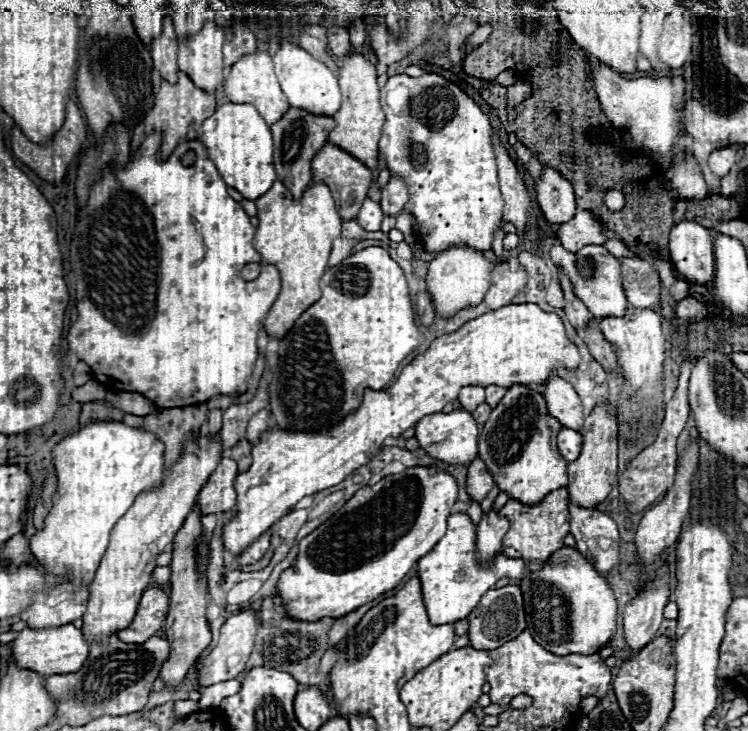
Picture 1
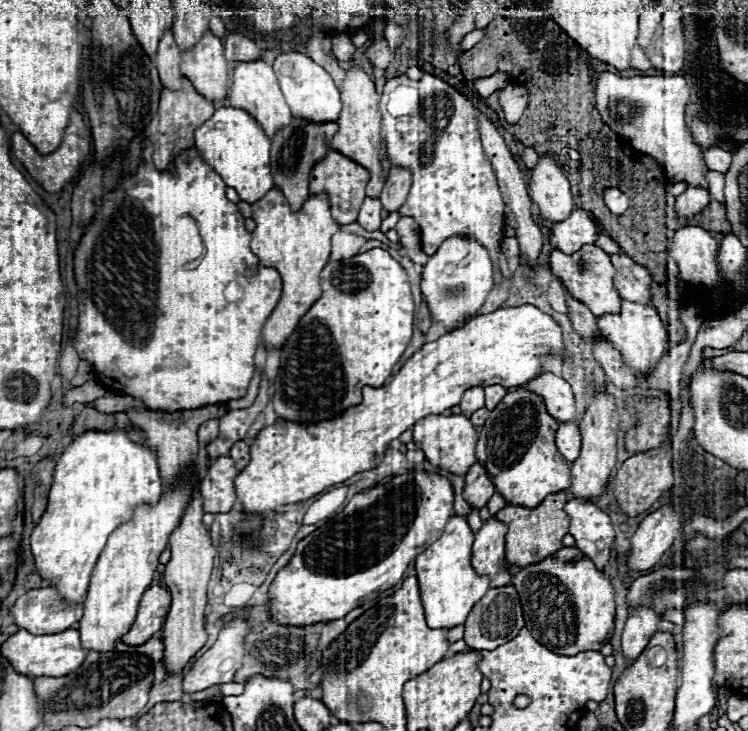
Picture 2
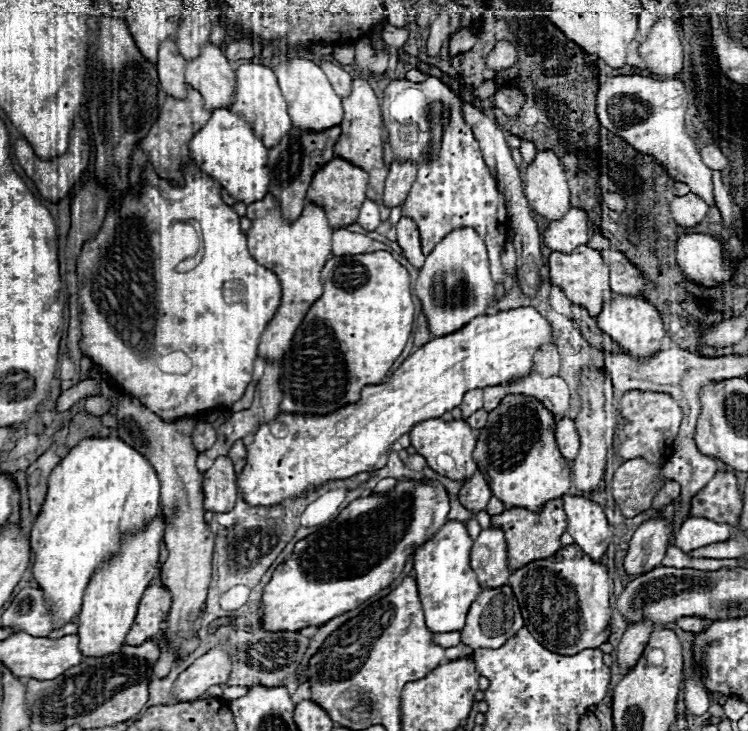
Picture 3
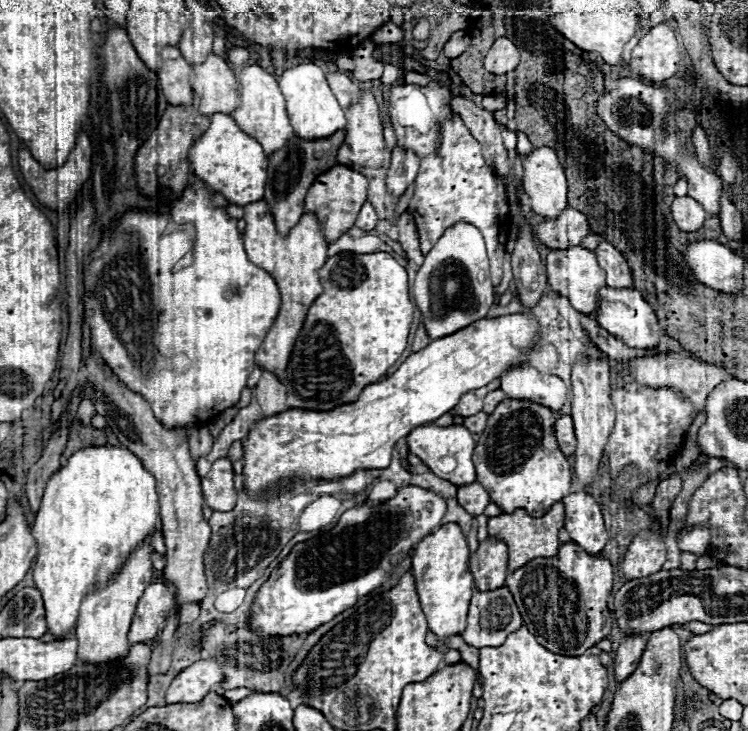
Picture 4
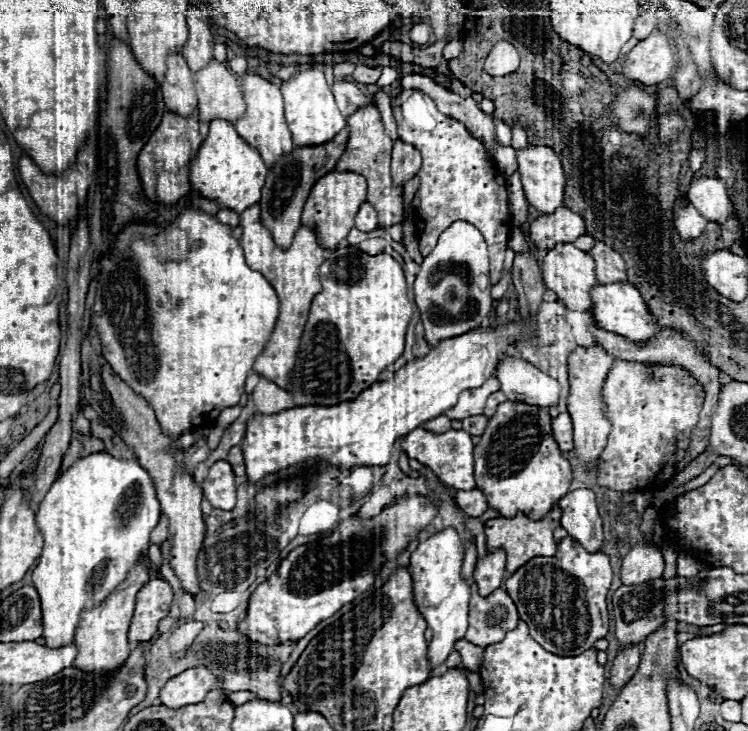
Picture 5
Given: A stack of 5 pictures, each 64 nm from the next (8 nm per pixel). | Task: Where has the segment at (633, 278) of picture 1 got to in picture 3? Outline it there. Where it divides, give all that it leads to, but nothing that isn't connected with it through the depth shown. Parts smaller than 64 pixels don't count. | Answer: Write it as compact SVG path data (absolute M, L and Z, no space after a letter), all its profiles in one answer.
M602 250L604 262L610 266L610 288L616 294L642 298L644 278L642 272L618 250Z

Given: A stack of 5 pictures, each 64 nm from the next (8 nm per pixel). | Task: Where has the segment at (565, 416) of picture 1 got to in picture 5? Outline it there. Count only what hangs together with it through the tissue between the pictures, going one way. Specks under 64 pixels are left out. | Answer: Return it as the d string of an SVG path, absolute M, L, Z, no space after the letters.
M506 356L496 370L496 378L502 384L502 392L508 400L526 402L542 408L550 408L558 404L560 384L548 374L540 372L526 360Z

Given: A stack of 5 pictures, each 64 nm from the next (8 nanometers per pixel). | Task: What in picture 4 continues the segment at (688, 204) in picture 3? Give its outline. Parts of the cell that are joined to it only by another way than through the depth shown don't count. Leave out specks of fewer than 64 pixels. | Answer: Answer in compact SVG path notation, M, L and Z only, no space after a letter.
M674 198L672 216L678 228L684 232L694 232L702 228L702 222L706 220L704 208L694 198Z

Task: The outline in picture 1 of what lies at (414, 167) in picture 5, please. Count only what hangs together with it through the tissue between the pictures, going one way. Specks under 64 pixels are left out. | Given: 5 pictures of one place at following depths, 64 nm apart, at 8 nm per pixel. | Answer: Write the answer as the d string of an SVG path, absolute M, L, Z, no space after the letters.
M390 178L390 182L382 188L382 200L380 200L380 206L382 206L384 214L386 216L396 216L398 212L402 212L406 202L408 202L406 184L398 178Z

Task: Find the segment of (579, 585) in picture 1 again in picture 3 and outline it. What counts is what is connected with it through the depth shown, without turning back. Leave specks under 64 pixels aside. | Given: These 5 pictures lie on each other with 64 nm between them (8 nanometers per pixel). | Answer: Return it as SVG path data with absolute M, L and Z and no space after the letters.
M576 544L560 548L550 558L526 564L510 576L508 584L516 594L526 628L544 648L574 656L608 642L612 578L604 564L590 560Z

